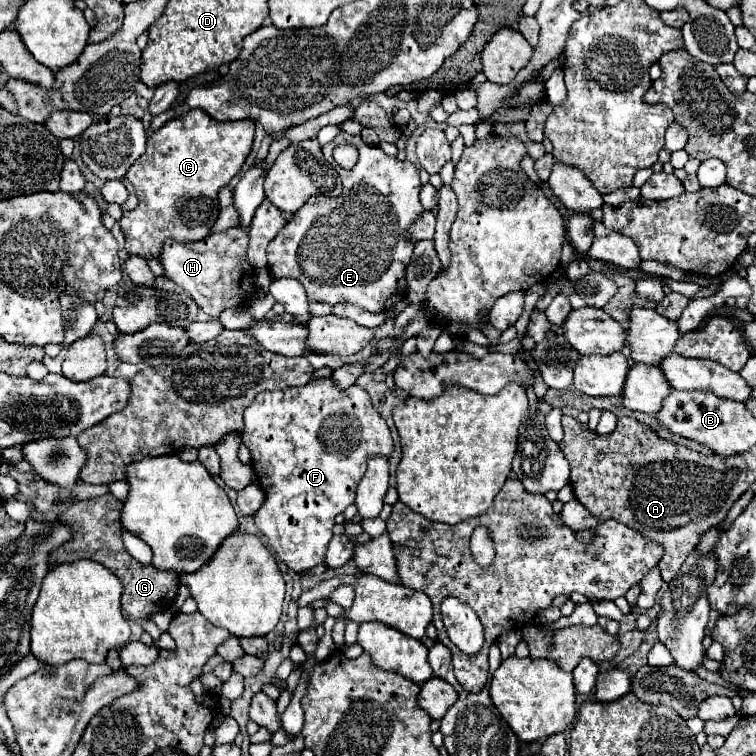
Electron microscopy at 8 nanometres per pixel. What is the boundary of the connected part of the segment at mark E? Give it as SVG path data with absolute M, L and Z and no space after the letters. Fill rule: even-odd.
M344 131L338 133L330 143L322 145L322 153L324 159L340 173L342 193L338 197L314 195L294 213L294 217L268 245L268 269L274 279L298 279L306 287L310 301L324 301L328 305L350 303L372 313L386 311L406 299L404 267L410 261L414 245L404 239L404 231L424 211L418 199L422 187L418 167L410 161L398 161L396 157L386 155L378 145L366 145L360 135L350 135ZM340 143L354 143L358 147L360 159L350 171L342 169L332 159L332 149Z

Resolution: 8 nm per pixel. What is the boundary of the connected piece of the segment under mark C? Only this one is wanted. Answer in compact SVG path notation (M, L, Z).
M200 109L174 117L148 137L146 153L126 173L140 199L138 207L120 219L128 255L158 259L166 239L190 243L208 237L218 219L216 195L244 165L252 139L254 121L218 123Z

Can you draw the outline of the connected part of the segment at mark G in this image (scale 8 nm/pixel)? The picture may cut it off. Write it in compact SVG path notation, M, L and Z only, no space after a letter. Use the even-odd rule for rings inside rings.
M106 493L102 497L94 497L94 499L86 499L86 501L78 501L78 503L70 505L62 513L62 519L66 519L66 523L72 525L76 535L74 535L72 541L64 543L58 551L52 553L50 563L52 565L72 563L76 559L98 561L104 567L108 567L124 583L122 609L128 611L130 617L144 619L146 615L152 615L154 611L156 613L160 613L164 609L168 611L170 609L170 597L168 597L170 587L172 587L172 601L178 595L178 575L160 571L152 565L142 565L124 549L120 511L122 511L122 503L112 493Z

